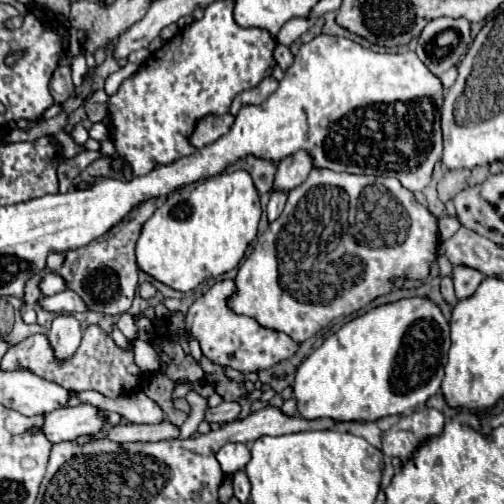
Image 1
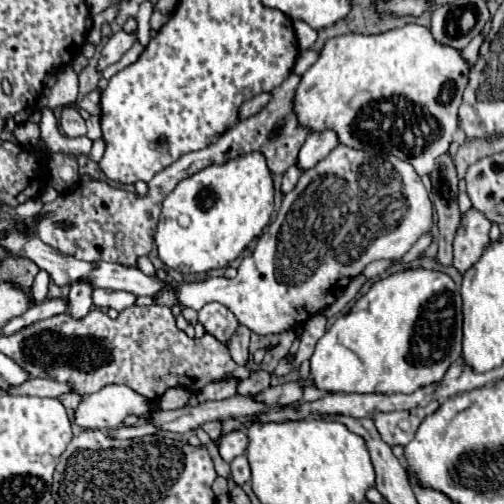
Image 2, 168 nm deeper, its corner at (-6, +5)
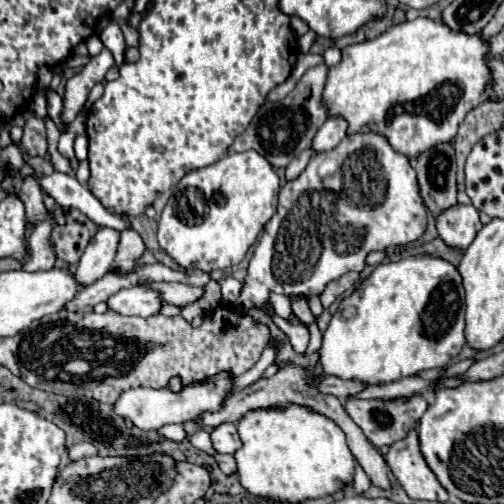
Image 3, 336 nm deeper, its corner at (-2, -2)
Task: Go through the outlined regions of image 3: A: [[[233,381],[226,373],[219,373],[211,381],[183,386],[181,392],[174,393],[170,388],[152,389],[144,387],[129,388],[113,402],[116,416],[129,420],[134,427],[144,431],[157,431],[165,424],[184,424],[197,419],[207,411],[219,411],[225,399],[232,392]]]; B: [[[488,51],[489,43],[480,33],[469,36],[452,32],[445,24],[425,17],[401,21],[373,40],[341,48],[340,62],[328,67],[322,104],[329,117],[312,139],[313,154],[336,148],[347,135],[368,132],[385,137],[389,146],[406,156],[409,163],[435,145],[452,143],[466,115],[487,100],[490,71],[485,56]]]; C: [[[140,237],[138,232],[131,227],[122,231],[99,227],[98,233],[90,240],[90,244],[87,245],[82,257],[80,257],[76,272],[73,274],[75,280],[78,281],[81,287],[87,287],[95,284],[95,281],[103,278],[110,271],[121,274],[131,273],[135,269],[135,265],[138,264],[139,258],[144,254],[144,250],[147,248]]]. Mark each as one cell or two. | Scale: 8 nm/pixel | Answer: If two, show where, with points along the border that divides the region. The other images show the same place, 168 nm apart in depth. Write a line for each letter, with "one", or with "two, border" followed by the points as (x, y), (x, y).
A: one
B: two, border (329, 117), (340, 116), (347, 123), (345, 131), (347, 134)
C: two, border (120, 231), (119, 242), (111, 263), (112, 270)

